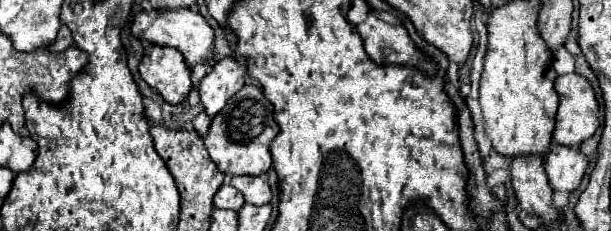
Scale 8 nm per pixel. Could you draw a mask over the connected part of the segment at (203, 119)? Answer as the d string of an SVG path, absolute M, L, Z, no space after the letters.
M200 111L196 117L194 117L194 121L192 121L192 125L194 125L194 129L200 133L200 135L206 135L206 131L208 131L208 125L210 125L210 117L206 115L206 111Z

